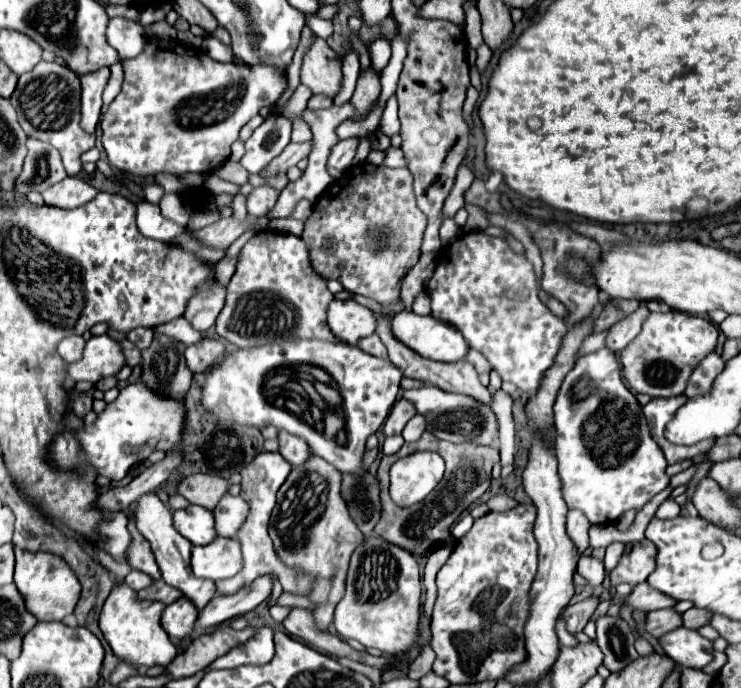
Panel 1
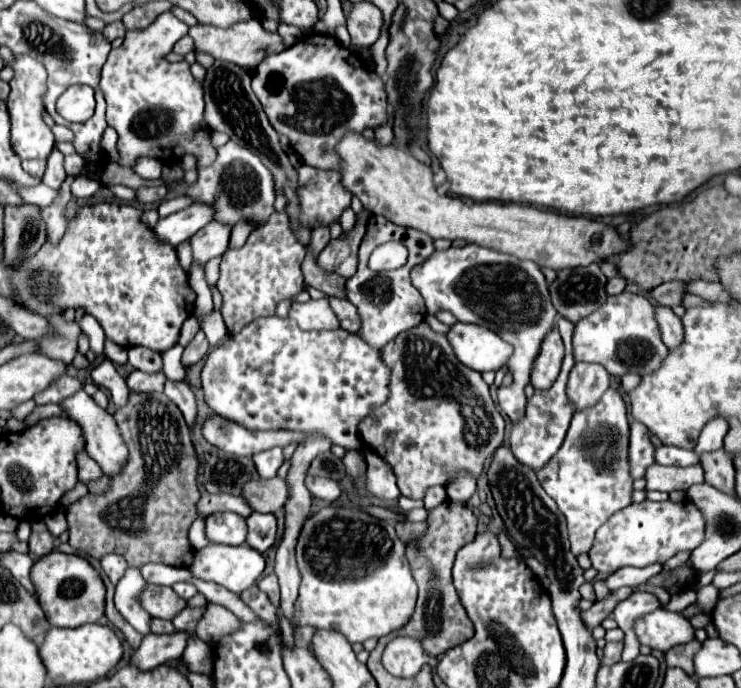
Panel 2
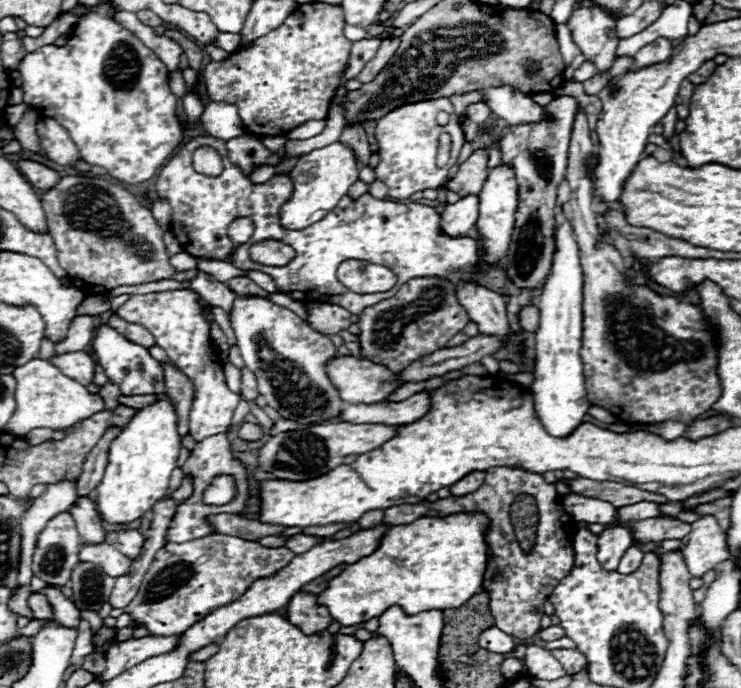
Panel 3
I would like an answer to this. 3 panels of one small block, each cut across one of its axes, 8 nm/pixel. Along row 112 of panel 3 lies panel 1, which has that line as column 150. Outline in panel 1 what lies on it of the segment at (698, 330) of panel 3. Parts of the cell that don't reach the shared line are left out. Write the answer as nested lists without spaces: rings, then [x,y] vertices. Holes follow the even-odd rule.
[[[132,570],[132,572],[126,576],[124,582],[126,582],[130,588],[134,588],[134,590],[142,590],[142,588],[148,588],[154,580],[152,580],[148,574],[140,572],[140,570]]]

